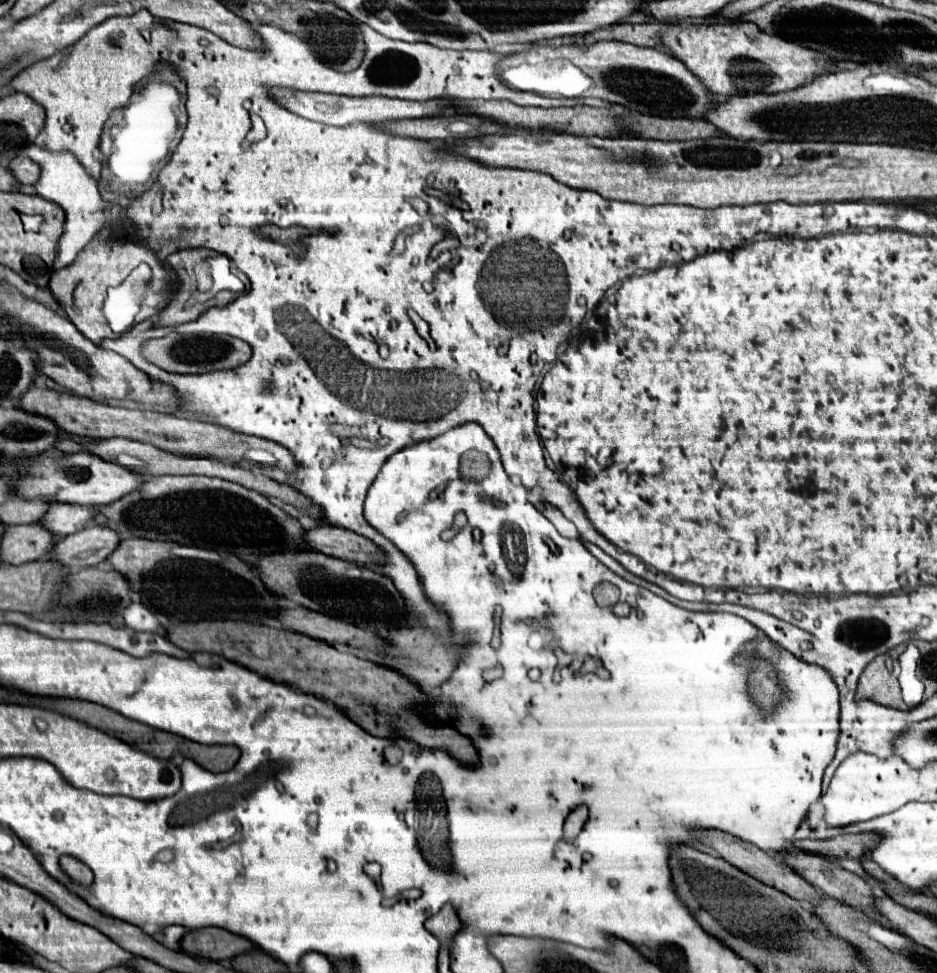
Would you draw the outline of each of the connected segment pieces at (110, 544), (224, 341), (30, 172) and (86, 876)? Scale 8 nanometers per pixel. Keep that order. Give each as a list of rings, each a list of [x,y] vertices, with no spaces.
[[[89,526],[65,538],[59,538],[51,550],[51,558],[61,566],[79,568],[103,562],[119,544],[119,534],[107,526]]]
[[[169,332],[163,338],[147,340],[143,344],[143,356],[151,364],[155,364],[167,372],[203,374],[203,372],[211,372],[211,370],[229,370],[229,368],[237,368],[237,366],[245,364],[251,358],[251,348],[243,340],[231,338],[231,336],[189,336],[189,334]]]
[[[17,156],[9,162],[9,170],[13,170],[13,176],[21,182],[21,184],[35,184],[37,182],[37,164],[29,162],[29,158]]]
[[[61,856],[59,866],[61,866],[61,870],[69,876],[71,882],[81,884],[81,886],[91,886],[91,882],[93,882],[93,872],[91,872],[83,862],[79,862],[77,858]]]

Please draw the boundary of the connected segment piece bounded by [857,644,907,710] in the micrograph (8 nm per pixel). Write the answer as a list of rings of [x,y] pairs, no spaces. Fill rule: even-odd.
[[[905,644],[897,646],[889,654],[877,656],[863,670],[863,674],[859,678],[859,686],[857,686],[857,700],[873,700],[877,704],[897,708],[897,710],[907,708],[901,698],[901,689],[897,680],[897,671],[899,671],[897,658],[903,650],[905,650]],[[889,657],[895,659],[893,661],[894,669],[891,672],[887,672],[887,668],[885,668],[885,662]]]

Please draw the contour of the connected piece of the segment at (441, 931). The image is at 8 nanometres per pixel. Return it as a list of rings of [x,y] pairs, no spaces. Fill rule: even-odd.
[[[445,904],[445,906],[439,910],[439,914],[431,916],[431,918],[425,922],[425,928],[427,928],[431,934],[439,936],[439,940],[445,944],[445,942],[449,942],[449,940],[453,938],[453,934],[461,928],[461,922],[459,922],[453,906],[451,906],[451,904]]]

